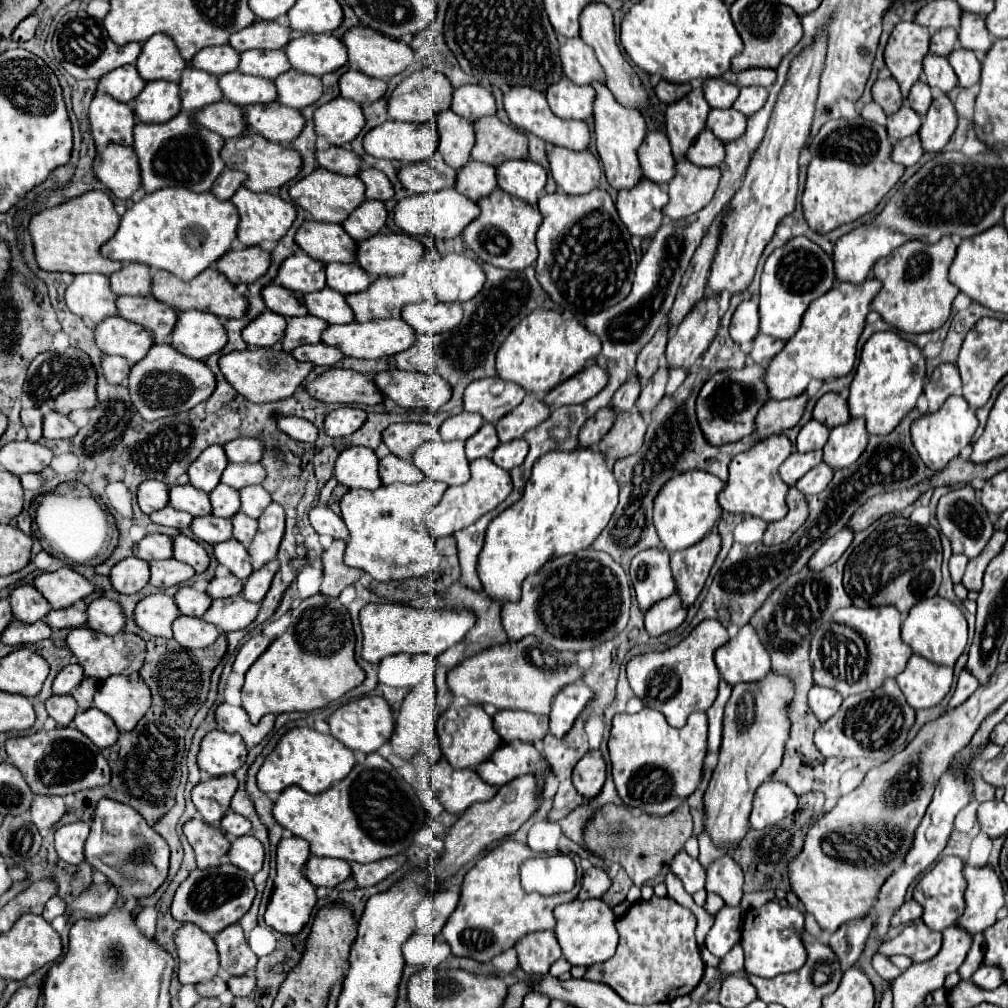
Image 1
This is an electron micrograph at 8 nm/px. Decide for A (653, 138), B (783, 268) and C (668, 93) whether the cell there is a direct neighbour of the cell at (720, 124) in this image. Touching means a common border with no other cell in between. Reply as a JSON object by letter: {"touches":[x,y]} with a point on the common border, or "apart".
{"A":"apart","B":"apart","C":"apart"}

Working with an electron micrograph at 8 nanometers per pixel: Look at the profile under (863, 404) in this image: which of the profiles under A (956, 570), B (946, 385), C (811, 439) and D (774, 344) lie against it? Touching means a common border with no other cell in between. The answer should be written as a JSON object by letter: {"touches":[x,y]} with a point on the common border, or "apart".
{"A":"apart","B":{"touches":[924,384]},"C":"apart","D":"apart"}

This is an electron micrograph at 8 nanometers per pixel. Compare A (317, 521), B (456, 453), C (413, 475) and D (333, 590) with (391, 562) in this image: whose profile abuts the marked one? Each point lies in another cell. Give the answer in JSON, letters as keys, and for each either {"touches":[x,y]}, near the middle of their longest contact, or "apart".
{"A":{"touches":[346,527]},"B":{"touches":[437,481]},"C":{"touches":[404,483]},"D":{"touches":[349,565]}}

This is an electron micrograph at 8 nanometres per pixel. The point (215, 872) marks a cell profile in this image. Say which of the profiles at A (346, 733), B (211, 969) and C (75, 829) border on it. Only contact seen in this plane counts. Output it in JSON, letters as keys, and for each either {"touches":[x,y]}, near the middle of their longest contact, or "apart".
{"A":"apart","B":{"touches":[199,927]},"C":"apart"}

